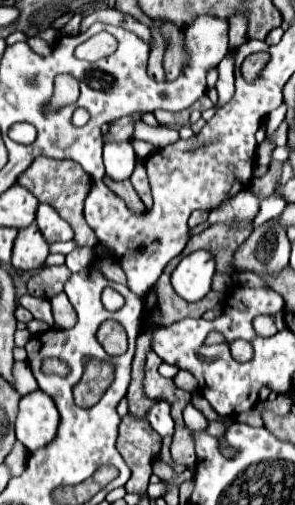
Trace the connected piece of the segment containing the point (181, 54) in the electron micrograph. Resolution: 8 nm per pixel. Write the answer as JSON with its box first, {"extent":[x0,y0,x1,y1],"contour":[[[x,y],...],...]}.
{"extent":[163,22,187,80],"contour":[[[167,22],[165,24],[165,38],[169,38],[169,50],[165,50],[163,68],[165,68],[165,80],[175,80],[181,72],[181,66],[187,62],[185,44],[181,38],[181,28]]]}

